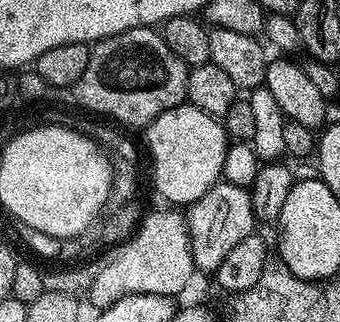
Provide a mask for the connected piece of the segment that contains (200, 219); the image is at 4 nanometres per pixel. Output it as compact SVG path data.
M226 182L214 184L201 199L186 209L185 215L191 234L193 262L200 273L214 274L217 266L221 266L221 258L225 258L241 238L252 236L257 227L250 191Z

